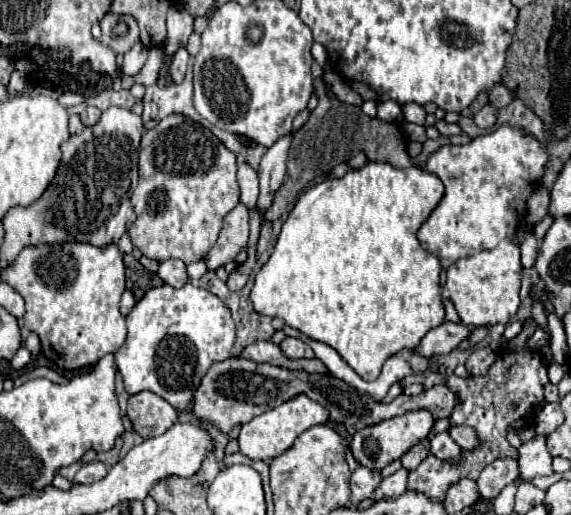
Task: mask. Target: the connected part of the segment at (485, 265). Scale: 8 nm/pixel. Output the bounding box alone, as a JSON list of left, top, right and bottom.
[445,238,521,326]

